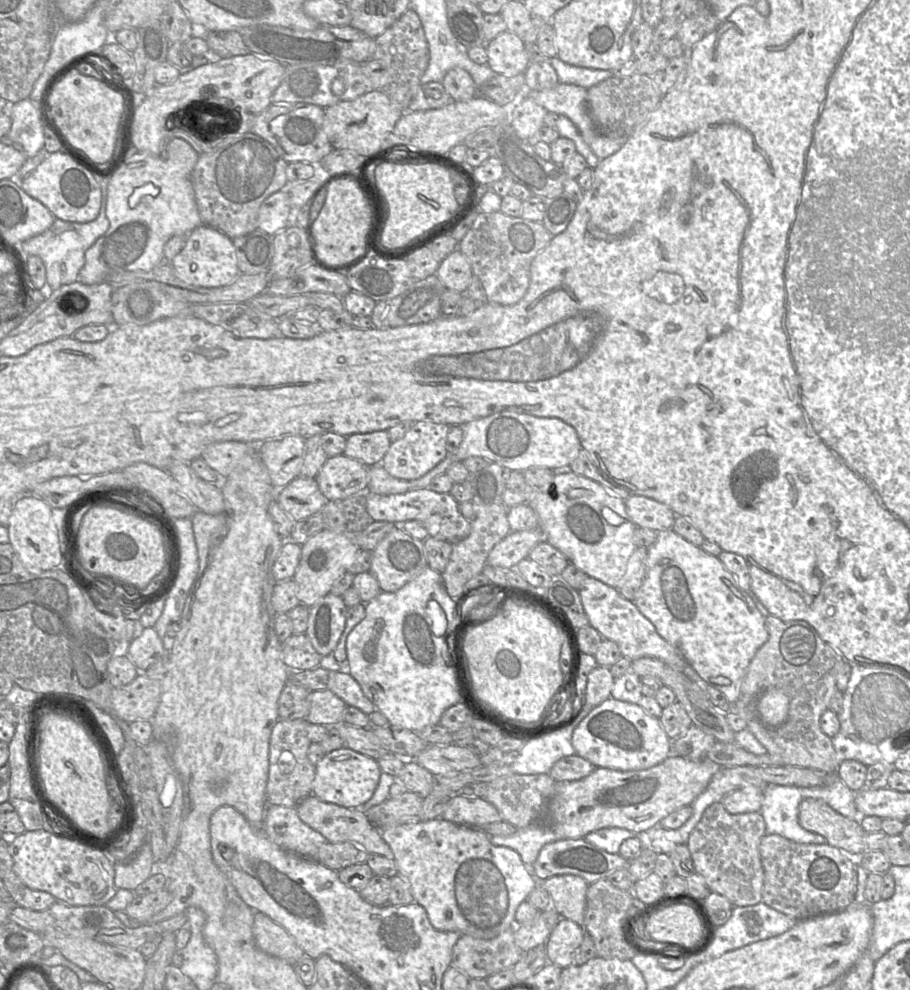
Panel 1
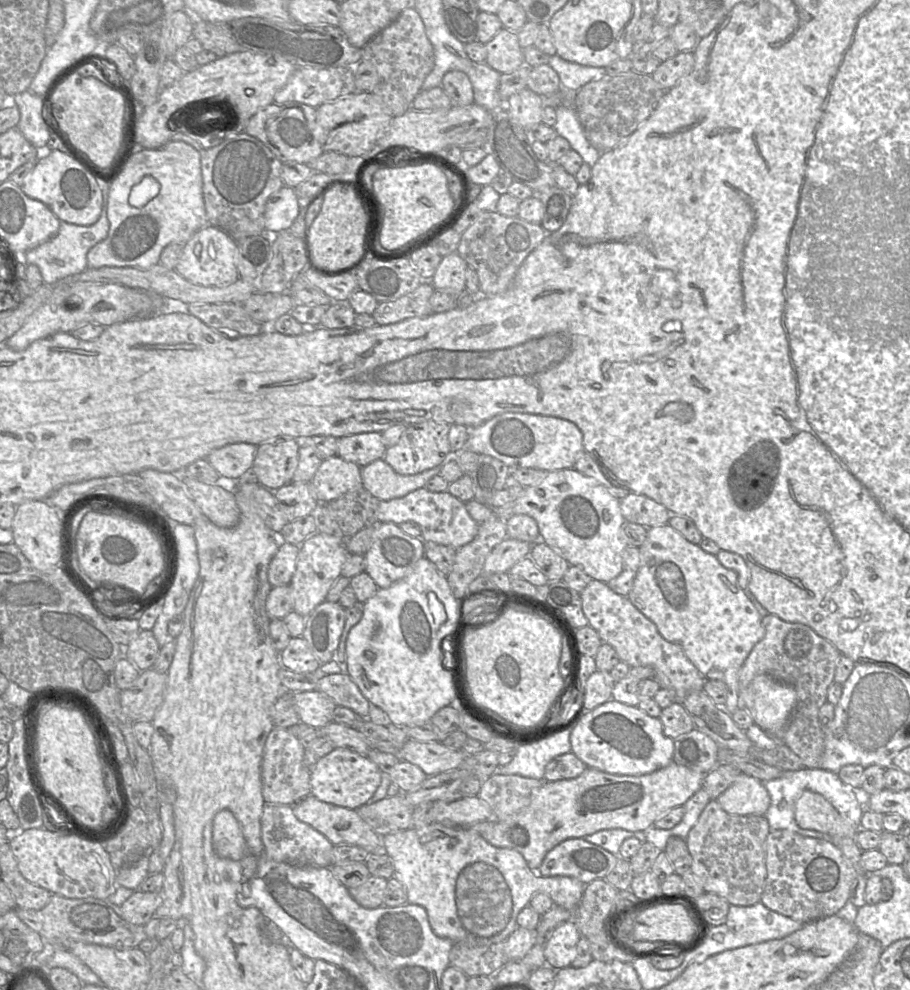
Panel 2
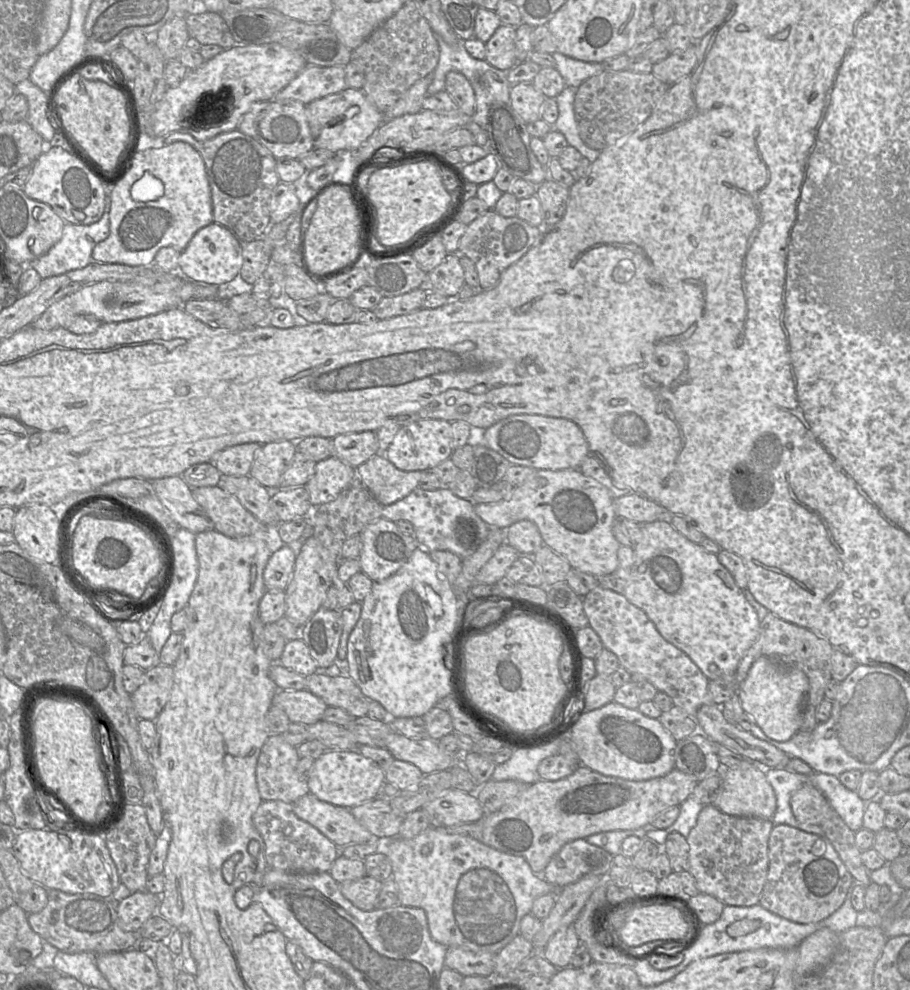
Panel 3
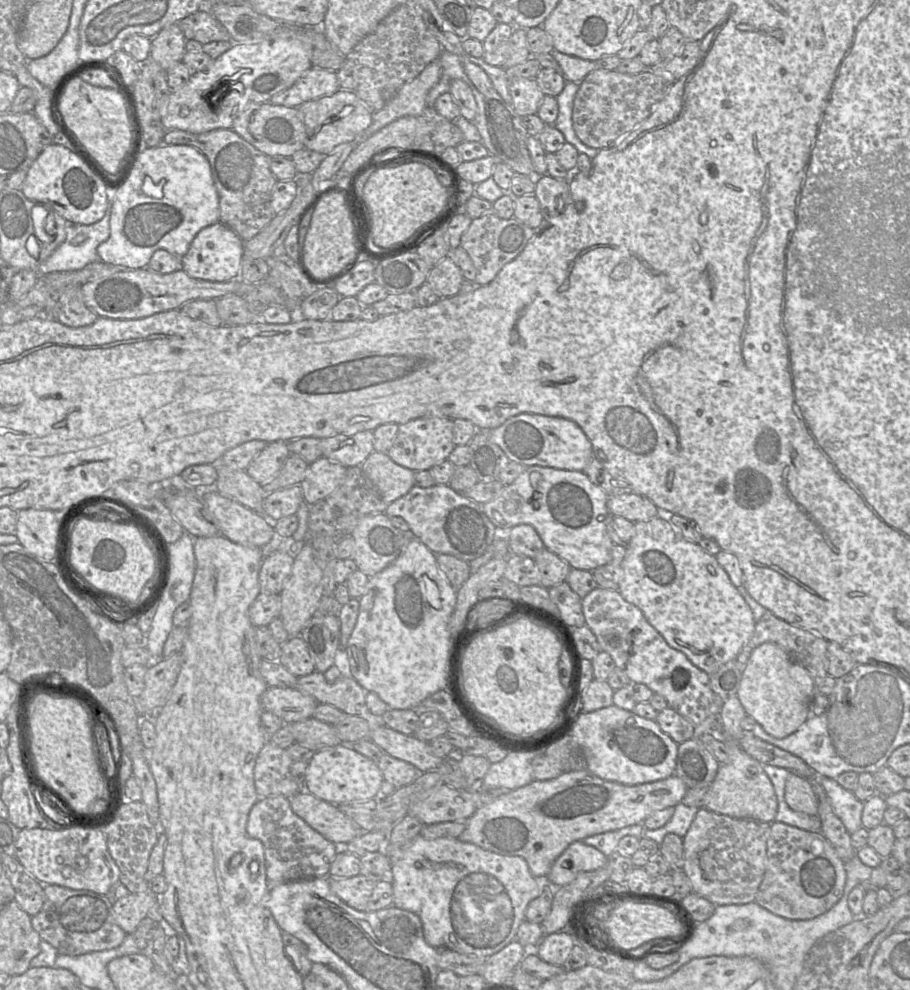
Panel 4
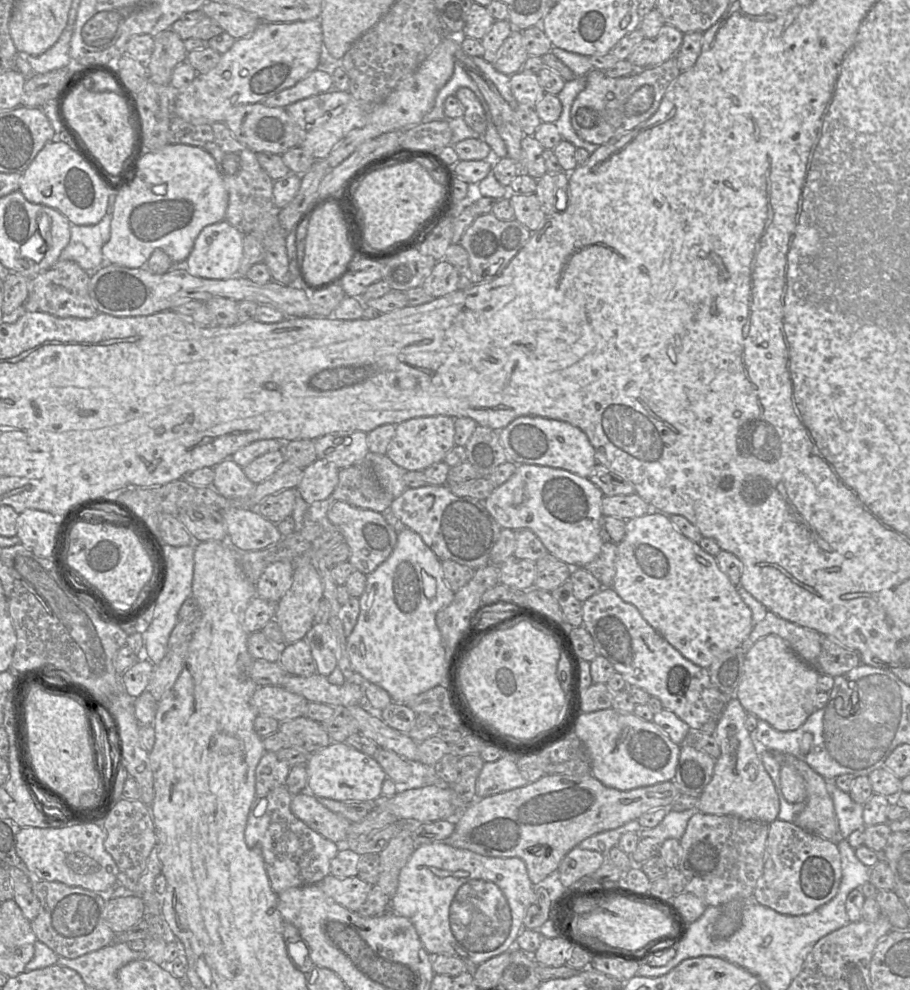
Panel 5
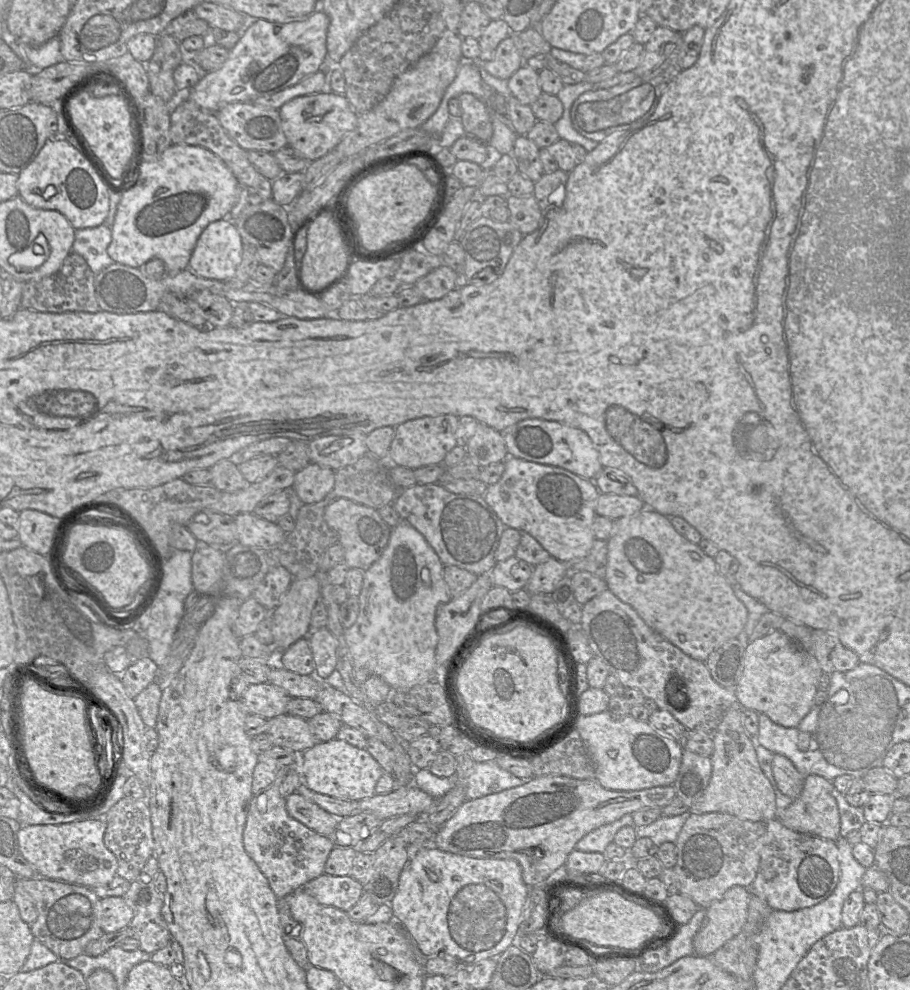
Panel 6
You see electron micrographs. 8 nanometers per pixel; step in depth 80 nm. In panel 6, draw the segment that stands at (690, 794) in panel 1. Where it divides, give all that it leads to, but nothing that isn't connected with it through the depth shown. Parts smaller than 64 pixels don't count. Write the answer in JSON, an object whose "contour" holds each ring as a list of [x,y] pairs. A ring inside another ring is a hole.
{"contour":[[[562,775],[533,777],[526,779],[521,786],[466,800],[436,831],[432,844],[443,851],[473,858],[513,859],[521,866],[526,885],[534,887],[542,884],[551,873],[563,866],[576,843],[589,832],[626,814],[646,808],[662,808],[675,797],[673,785],[620,791],[606,789],[597,780],[582,780]]]}

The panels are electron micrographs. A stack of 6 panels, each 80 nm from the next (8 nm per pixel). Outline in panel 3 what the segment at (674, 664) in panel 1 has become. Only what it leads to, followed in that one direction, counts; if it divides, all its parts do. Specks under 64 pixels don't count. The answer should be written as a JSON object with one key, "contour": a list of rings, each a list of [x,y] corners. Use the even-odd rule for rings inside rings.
{"contour":[[[598,585],[583,597],[583,609],[589,626],[598,634],[604,648],[612,651],[619,659],[620,665],[630,674],[640,674],[658,691],[666,693],[672,699],[674,706],[679,707],[688,715],[696,717],[701,706],[714,704],[709,691],[709,679],[701,669],[686,653],[666,641],[647,614],[630,603],[623,594]]]}

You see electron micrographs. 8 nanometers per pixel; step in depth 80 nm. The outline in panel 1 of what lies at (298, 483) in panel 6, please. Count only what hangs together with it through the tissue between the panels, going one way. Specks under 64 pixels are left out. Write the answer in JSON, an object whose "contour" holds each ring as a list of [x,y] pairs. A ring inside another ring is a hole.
{"contour":[[[345,454],[328,457],[315,477],[328,501],[341,501],[359,491],[368,491],[368,468]]]}

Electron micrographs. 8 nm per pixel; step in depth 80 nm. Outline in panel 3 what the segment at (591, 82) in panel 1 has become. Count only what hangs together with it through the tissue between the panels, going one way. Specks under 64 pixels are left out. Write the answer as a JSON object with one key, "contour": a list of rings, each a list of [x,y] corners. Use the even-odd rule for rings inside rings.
{"contour":[[[557,51],[551,55],[555,61],[555,68],[569,87],[578,88],[588,78],[604,71],[602,63],[584,62]]]}

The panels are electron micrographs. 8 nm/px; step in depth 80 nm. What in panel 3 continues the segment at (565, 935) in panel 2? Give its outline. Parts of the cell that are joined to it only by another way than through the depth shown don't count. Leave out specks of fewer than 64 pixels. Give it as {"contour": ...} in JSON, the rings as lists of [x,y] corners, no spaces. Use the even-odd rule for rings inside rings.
{"contour":[[[573,925],[557,931],[542,950],[546,960],[558,969],[570,966],[573,953],[580,944],[580,939],[575,932]]]}

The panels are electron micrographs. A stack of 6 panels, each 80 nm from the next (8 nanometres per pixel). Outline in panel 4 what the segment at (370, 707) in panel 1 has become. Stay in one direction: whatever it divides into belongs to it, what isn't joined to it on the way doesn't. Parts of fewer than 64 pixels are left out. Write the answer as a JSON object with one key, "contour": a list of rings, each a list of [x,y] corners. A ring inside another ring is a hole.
{"contour":[[[314,672],[298,677],[295,688],[316,699],[318,703],[329,704],[348,715],[365,716],[366,692],[354,677],[340,677],[335,682],[326,680],[324,673]]]}

